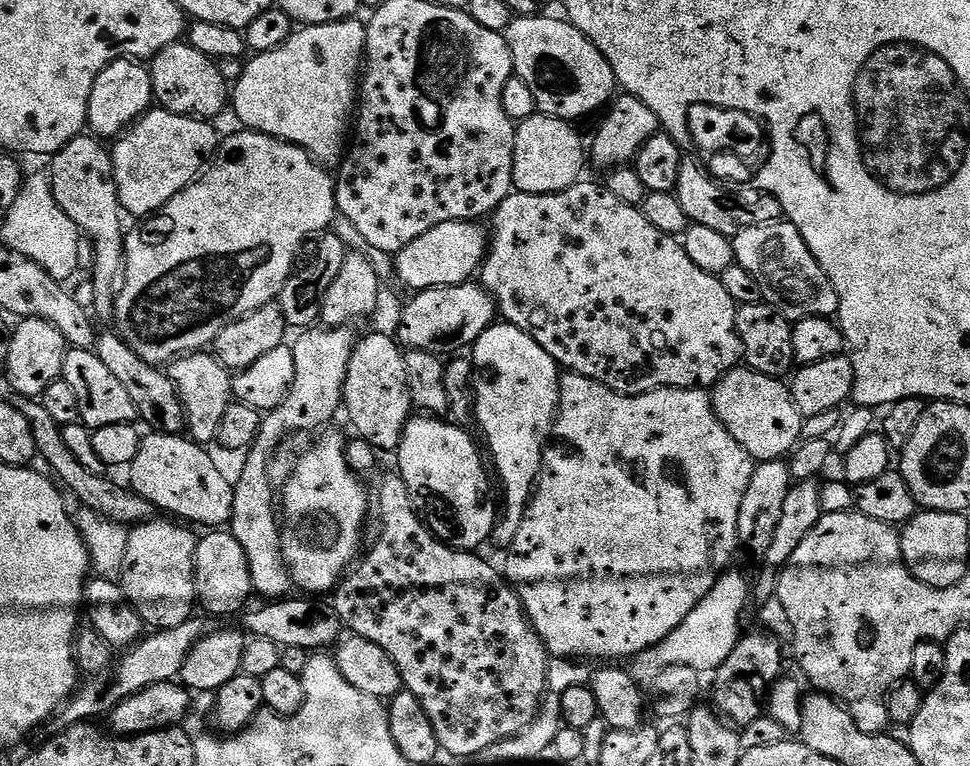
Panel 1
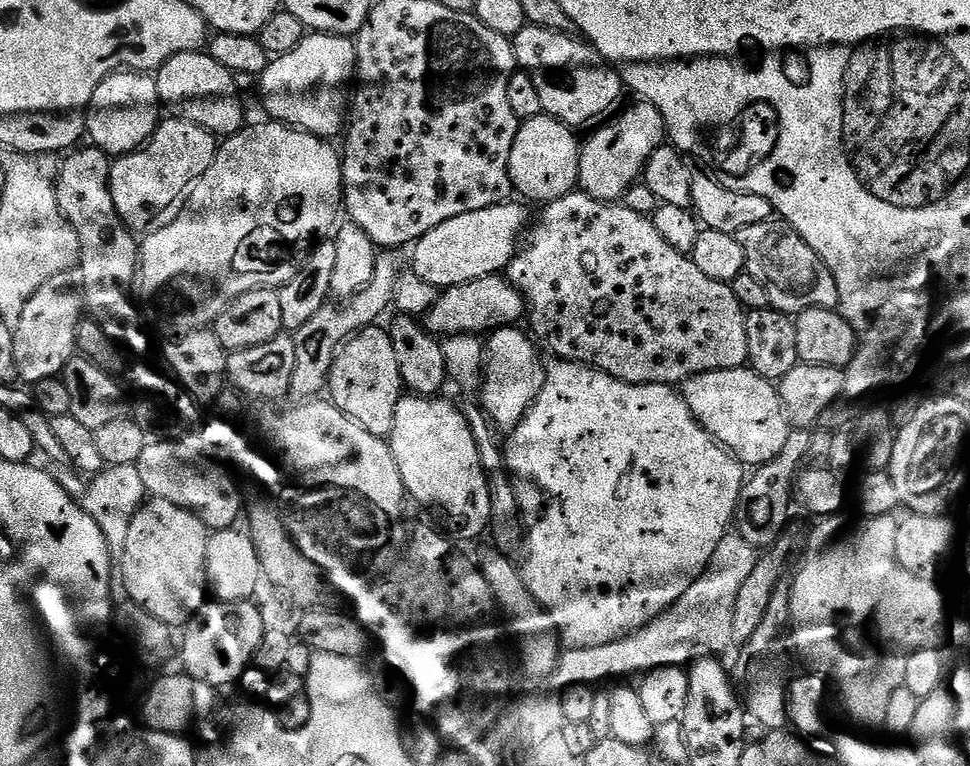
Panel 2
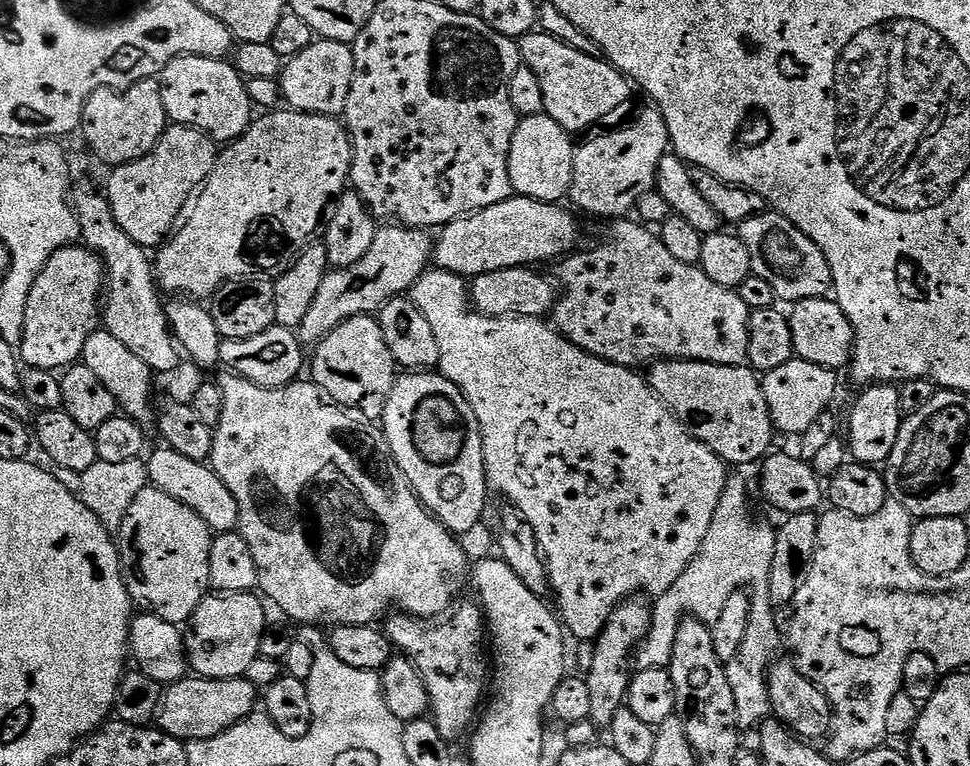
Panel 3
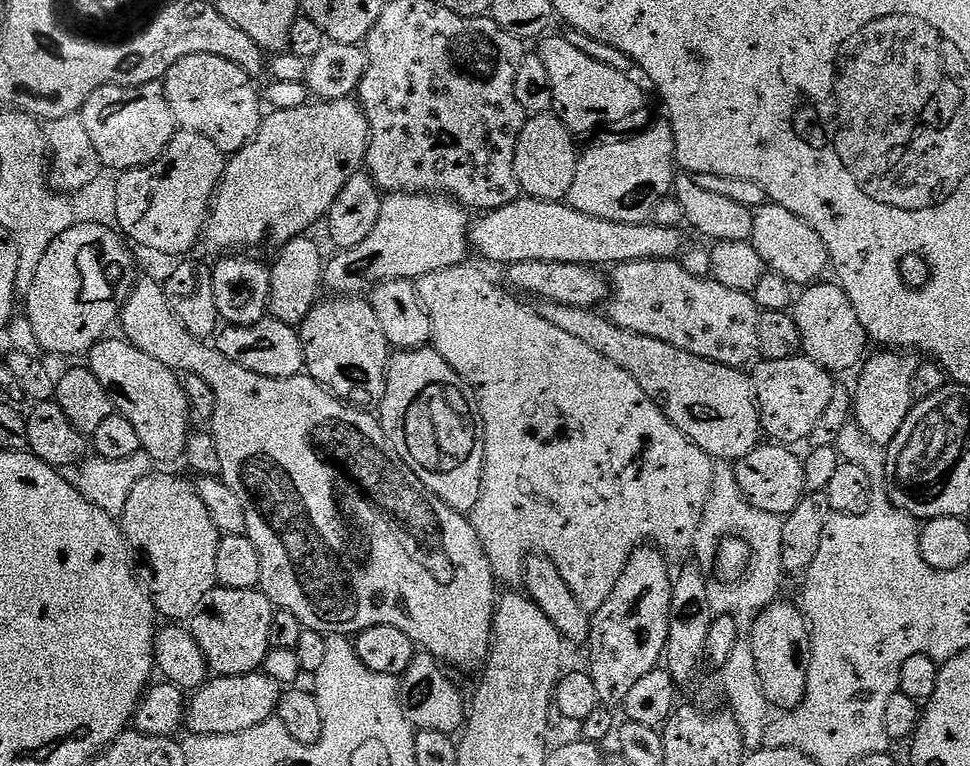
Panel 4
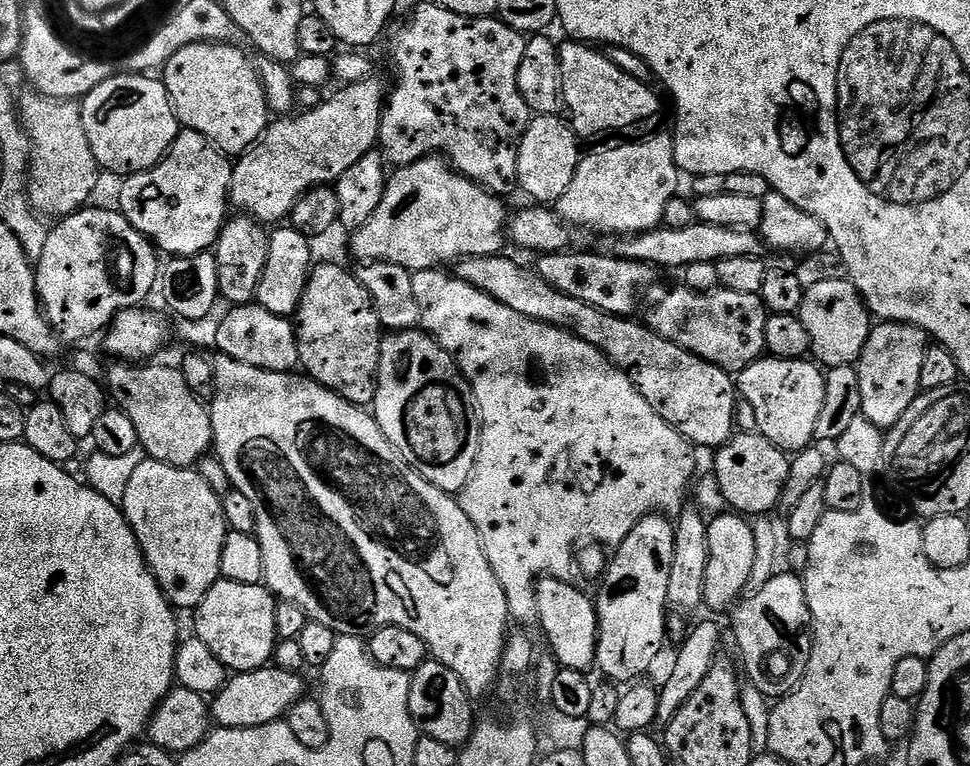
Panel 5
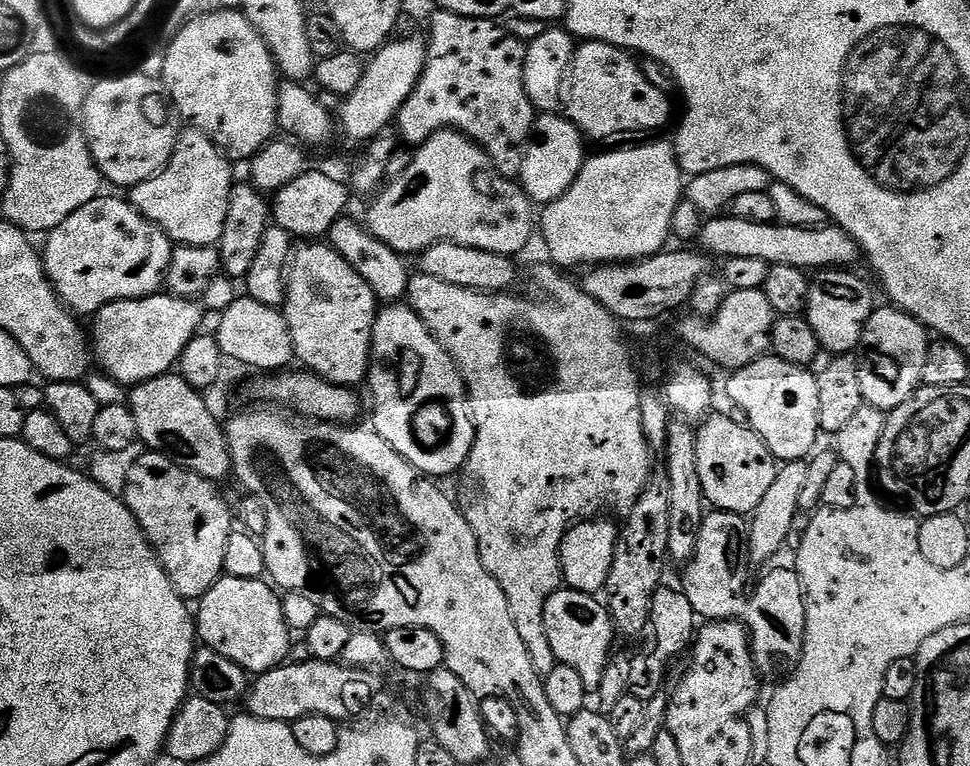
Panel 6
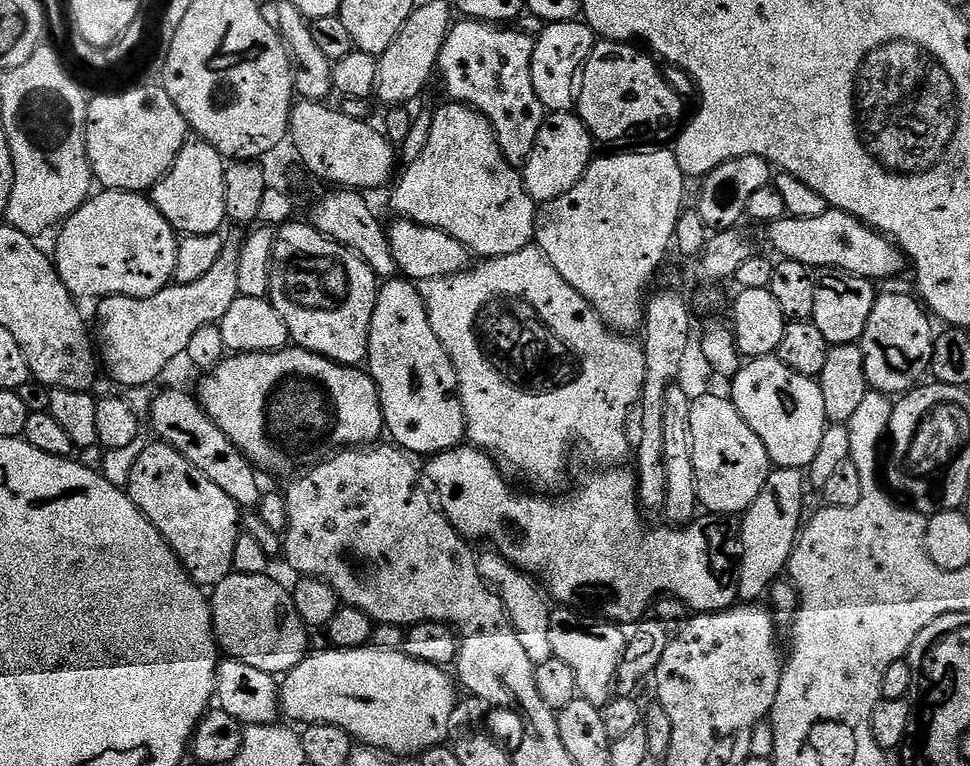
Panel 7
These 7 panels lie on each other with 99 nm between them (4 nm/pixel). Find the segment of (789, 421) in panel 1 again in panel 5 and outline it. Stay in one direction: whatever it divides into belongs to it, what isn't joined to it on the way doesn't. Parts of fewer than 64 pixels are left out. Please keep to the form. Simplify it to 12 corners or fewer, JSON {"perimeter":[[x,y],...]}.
{"perimeter":[[508,254],[454,275],[590,342],[688,443],[734,435],[733,377]]}

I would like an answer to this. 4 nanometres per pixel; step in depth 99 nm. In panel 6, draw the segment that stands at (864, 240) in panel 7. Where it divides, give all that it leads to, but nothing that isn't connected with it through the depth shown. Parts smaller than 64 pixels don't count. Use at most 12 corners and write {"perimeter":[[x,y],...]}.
{"perimeter":[[701,223],[709,257],[762,258],[805,270],[840,270],[862,256],[838,226]]}

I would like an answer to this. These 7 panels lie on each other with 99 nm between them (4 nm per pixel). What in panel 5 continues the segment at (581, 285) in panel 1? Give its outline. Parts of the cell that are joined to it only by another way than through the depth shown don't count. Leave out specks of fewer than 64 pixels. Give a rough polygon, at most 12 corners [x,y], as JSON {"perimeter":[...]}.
{"perimeter":[[677,286],[648,312],[662,338],[729,374],[765,355],[754,294]]}

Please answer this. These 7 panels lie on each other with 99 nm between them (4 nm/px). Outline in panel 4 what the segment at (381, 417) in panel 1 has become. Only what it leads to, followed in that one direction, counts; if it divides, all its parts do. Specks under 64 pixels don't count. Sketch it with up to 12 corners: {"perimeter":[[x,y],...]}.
{"perimeter":[[359,295],[321,299],[299,325],[304,366],[372,410],[390,345]]}

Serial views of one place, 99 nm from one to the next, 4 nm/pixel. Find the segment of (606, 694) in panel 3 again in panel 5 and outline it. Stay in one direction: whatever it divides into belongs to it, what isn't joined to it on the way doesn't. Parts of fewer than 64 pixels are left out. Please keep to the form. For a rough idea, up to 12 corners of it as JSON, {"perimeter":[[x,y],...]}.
{"perimeter":[[640,519],[596,594],[596,668],[641,679],[666,640],[675,523]]}

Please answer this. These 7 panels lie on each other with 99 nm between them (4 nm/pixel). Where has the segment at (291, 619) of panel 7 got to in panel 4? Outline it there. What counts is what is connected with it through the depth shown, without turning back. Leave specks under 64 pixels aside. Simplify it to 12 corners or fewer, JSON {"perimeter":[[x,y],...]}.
{"perimeter":[[217,586],[190,631],[216,676],[263,665],[274,605]]}

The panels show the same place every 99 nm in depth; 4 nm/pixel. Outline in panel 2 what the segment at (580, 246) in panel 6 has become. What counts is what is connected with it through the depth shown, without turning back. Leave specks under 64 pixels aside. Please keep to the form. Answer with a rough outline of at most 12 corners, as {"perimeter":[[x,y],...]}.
{"perimeter":[[636,102],[580,150],[579,191],[616,202],[666,140]]}

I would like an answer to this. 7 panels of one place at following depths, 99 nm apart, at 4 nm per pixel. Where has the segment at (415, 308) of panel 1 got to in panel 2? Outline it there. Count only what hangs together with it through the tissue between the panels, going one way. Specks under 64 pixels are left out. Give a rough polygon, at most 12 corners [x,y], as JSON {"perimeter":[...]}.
{"perimeter":[[497,274],[443,289],[426,314],[437,338],[525,319],[524,295]]}

